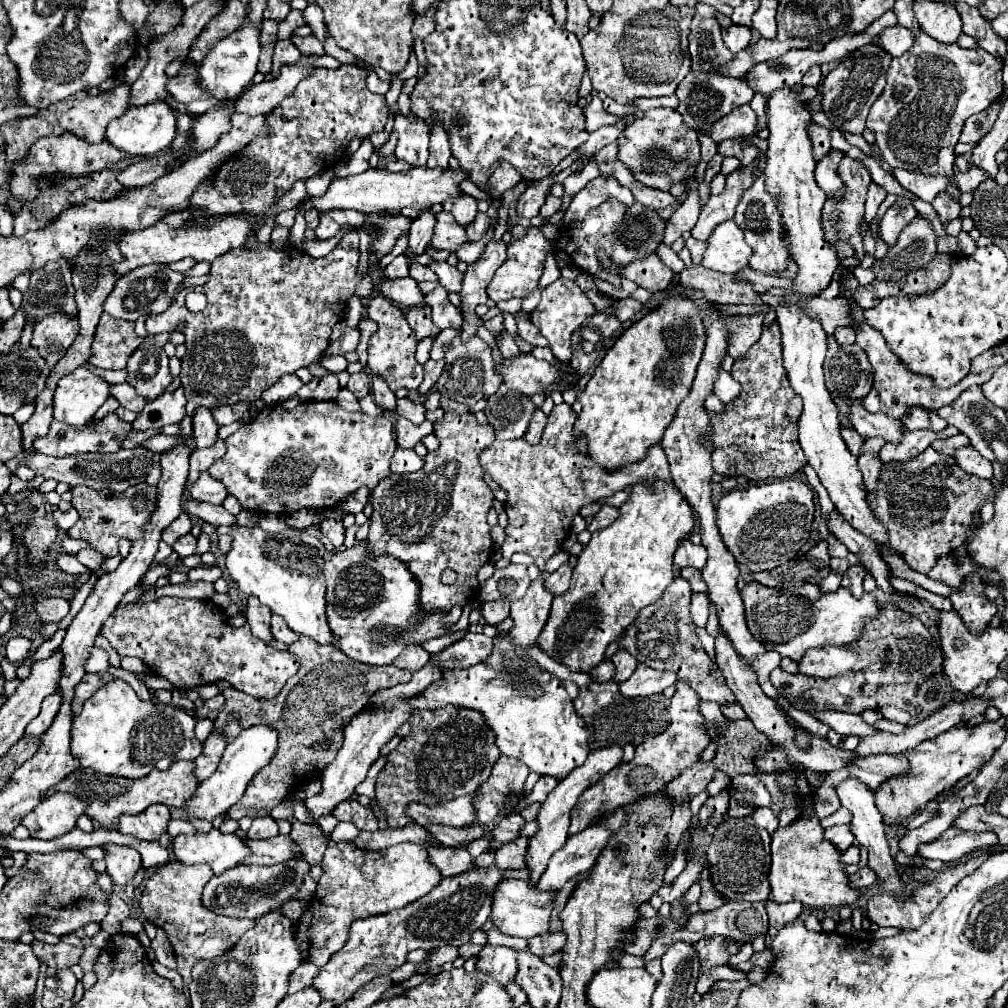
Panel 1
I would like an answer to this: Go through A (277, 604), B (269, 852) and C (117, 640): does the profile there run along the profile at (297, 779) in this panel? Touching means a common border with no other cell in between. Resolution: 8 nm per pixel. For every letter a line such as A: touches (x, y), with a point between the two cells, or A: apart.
A: touches (317, 641)
B: apart
C: touches (282, 686)

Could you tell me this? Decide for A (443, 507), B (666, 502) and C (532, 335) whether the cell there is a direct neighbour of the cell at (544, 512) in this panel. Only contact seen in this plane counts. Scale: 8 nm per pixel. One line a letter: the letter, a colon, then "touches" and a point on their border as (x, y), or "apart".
A: touches (478, 458)
B: touches (640, 484)
C: apart

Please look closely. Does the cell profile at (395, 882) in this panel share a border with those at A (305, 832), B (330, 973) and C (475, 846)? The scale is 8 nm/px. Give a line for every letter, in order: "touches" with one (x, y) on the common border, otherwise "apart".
A: touches (324, 852)
B: touches (378, 914)
C: apart

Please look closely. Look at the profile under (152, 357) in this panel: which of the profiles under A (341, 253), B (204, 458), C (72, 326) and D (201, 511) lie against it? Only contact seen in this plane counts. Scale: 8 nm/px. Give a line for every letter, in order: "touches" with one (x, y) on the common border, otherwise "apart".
A: touches (171, 329)
B: apart
C: apart
D: apart

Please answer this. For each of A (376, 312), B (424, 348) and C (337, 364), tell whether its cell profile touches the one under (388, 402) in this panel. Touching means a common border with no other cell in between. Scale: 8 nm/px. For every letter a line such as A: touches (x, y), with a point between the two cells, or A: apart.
A: touches (384, 381)
B: apart
C: apart

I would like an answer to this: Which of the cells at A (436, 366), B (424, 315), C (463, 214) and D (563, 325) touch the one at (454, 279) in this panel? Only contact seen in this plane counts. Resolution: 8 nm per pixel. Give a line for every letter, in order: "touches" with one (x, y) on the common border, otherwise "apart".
A: apart
B: apart
C: apart
D: apart

